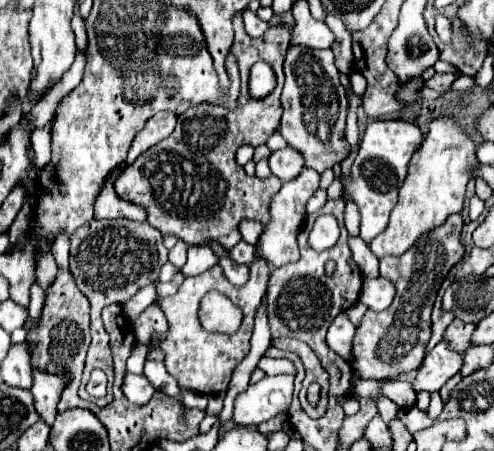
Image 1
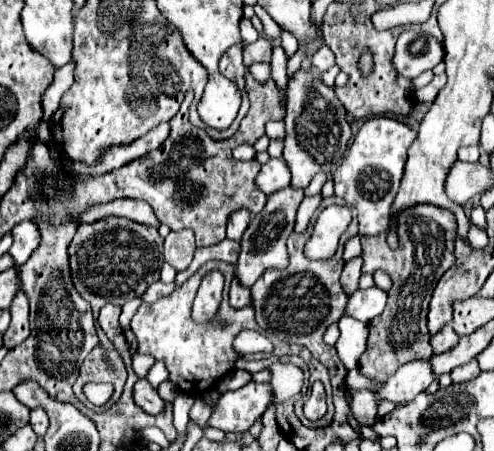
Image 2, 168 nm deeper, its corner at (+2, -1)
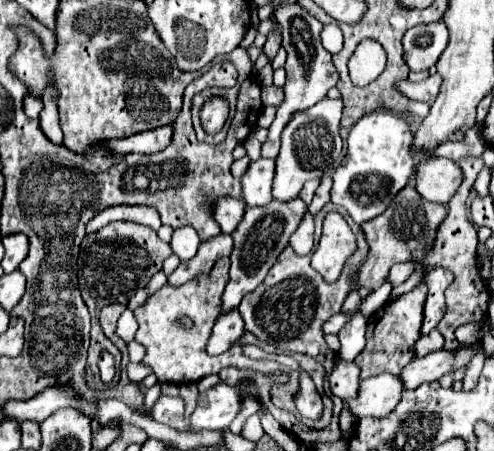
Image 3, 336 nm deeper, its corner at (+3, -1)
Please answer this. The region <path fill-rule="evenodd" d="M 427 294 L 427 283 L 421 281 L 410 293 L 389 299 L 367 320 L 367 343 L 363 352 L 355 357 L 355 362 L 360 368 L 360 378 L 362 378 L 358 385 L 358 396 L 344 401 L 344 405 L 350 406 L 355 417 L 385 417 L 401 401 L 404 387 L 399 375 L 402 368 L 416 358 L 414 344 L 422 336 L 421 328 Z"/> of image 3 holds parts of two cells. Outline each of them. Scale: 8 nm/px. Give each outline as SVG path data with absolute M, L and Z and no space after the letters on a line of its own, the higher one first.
M421 281L410 293L389 299L367 320L367 343L363 352L355 357L355 362L360 368L360 378L367 379L384 373L400 375L402 368L416 358L414 344L422 336L421 328L427 294L427 283Z
M384 373L362 379L358 385L358 396L344 401L355 417L385 417L401 401L404 387L399 375Z

